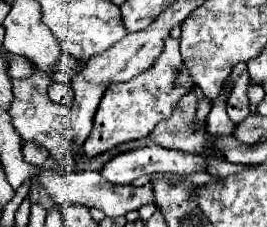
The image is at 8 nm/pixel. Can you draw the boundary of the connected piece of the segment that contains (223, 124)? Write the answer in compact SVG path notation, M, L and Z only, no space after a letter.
M221 89L221 93L213 99L213 109L207 117L207 131L211 133L211 137L215 135L231 135L233 133L233 121L229 119L225 107L227 107L227 99L229 99L229 91Z

